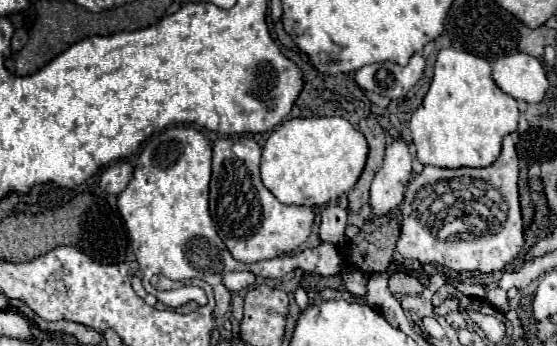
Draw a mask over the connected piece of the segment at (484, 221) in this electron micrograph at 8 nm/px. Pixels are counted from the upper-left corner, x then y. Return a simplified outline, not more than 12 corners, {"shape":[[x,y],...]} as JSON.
{"shape":[[512,136],[486,168],[424,166],[396,250],[500,272],[524,246]]}

